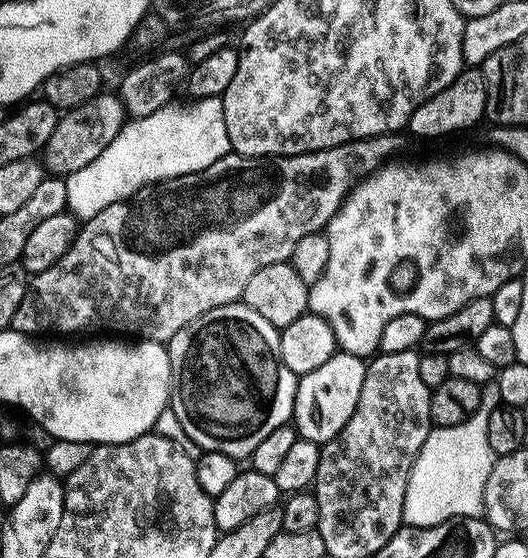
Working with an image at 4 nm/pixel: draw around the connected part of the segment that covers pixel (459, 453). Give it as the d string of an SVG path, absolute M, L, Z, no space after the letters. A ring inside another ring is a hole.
M494 381L483 387L483 400L473 413L461 425L449 425L448 427L435 427L429 433L429 437L423 442L423 448L411 466L411 476L405 489L405 509L403 510L403 522L409 527L432 527L438 523L445 523L449 519L460 517L479 517L483 515L483 490L485 481L489 481L489 473L493 469L496 455L489 449L489 413L494 407L500 406L499 390Z

